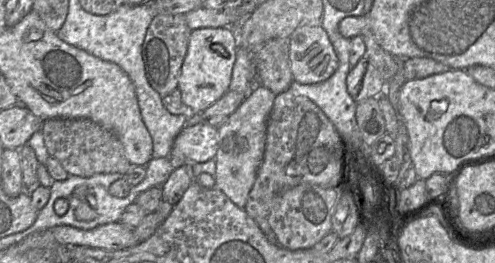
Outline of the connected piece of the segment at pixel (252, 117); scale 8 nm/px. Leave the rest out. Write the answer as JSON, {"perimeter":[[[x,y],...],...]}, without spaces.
{"perimeter":[[[256,84],[241,105],[218,130],[218,149],[215,155],[216,175],[213,188],[222,191],[237,207],[243,209],[263,161],[267,124],[276,95]]]}

